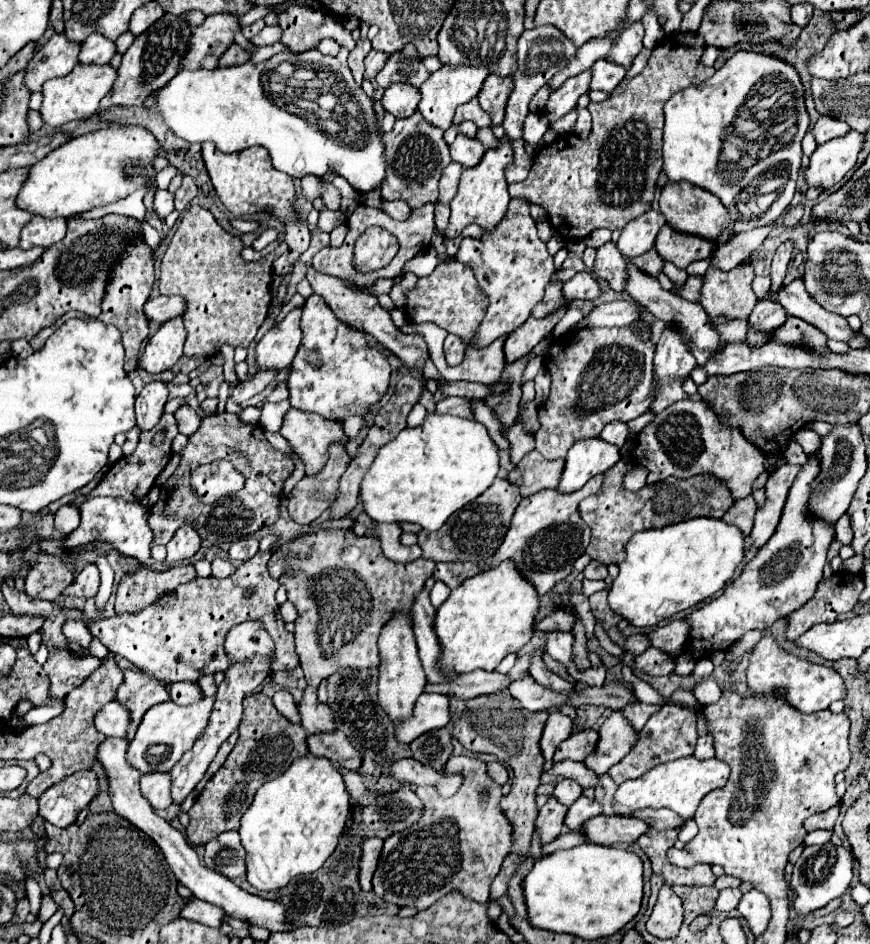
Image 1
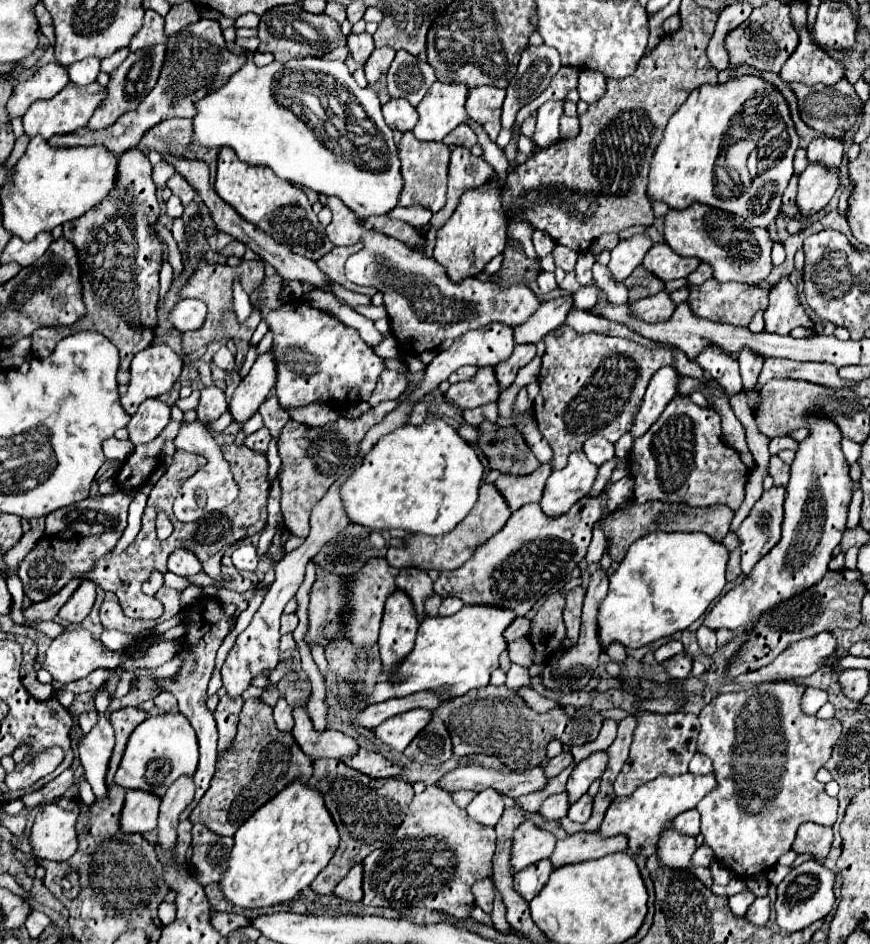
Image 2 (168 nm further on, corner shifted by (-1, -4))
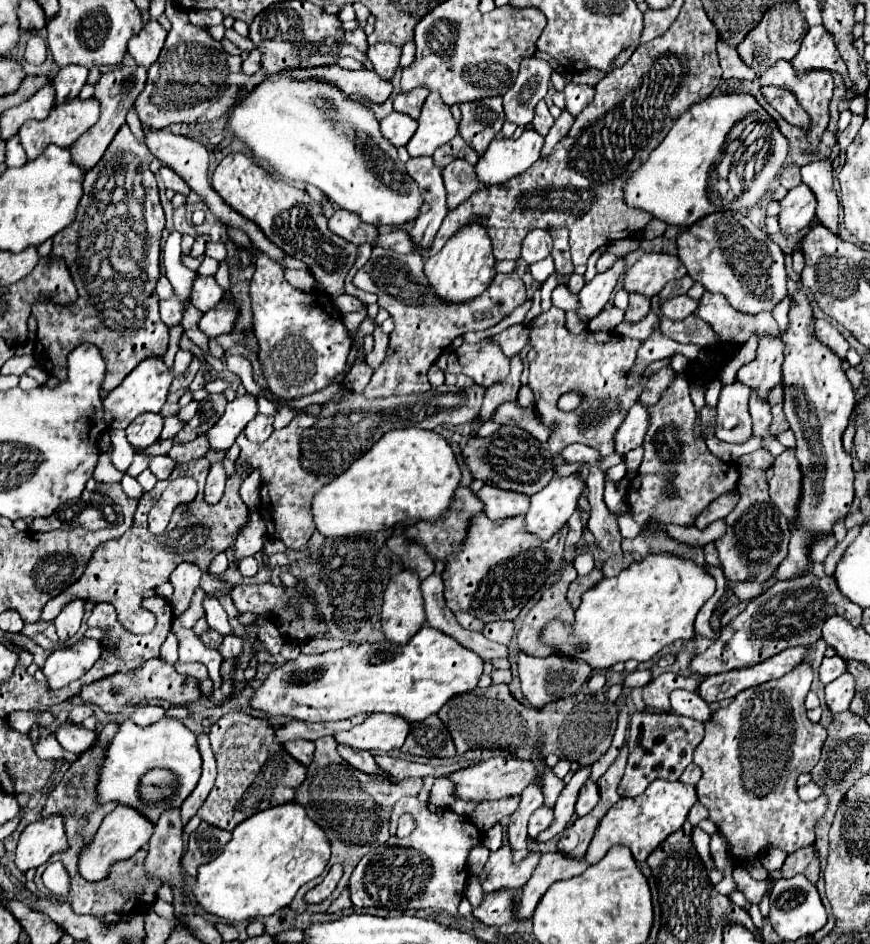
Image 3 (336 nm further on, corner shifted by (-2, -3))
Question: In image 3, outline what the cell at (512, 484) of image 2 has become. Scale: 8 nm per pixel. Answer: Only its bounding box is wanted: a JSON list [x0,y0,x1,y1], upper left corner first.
[476,485,530,519]

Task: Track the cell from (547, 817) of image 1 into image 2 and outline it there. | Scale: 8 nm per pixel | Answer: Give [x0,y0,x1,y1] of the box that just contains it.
[509,822,557,872]

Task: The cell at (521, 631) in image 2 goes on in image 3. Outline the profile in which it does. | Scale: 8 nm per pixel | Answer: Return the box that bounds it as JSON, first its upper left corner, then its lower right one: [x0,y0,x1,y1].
[484,621,516,645]

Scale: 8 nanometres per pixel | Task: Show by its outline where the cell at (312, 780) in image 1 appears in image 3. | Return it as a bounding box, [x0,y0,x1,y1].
[192,803,330,923]

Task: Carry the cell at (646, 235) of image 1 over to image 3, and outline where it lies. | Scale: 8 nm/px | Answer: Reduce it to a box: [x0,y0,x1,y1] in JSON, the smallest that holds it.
[578,257,626,321]

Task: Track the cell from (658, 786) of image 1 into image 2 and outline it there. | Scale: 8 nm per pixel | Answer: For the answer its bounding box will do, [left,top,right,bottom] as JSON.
[599,772,715,858]

